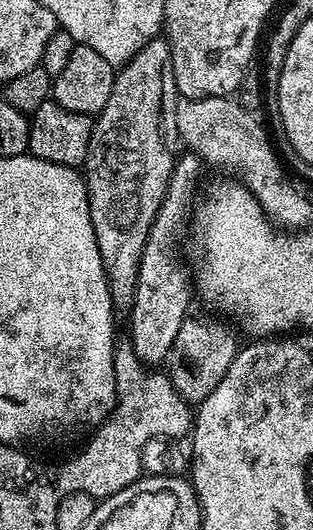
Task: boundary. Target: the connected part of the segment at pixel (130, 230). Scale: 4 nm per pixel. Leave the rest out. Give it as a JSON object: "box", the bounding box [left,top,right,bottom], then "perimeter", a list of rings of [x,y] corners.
{"box":[82,36,178,316],"perimeter":[[[157,36],[150,39],[125,66],[116,70],[116,79],[114,88],[110,92],[110,100],[106,100],[106,108],[102,108],[100,113],[95,115],[92,123],[90,148],[82,170],[88,183],[90,220],[94,224],[98,252],[102,256],[112,304],[117,315],[127,316],[132,312],[134,292],[140,275],[142,252],[146,248],[146,240],[150,236],[154,216],[162,204],[168,181],[172,175],[174,155],[177,153],[176,146],[178,147],[177,101],[172,53],[168,47],[168,39]]]}

